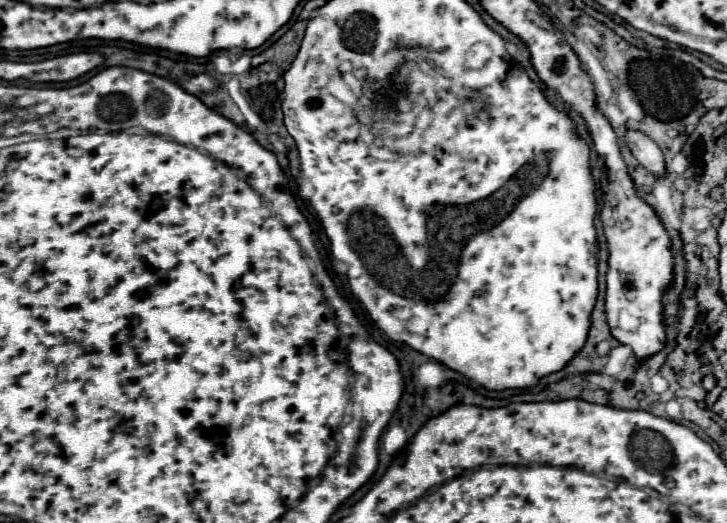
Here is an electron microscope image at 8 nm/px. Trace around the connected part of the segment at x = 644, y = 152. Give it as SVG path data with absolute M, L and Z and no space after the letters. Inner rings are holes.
M628 130L624 140L626 140L630 152L634 154L634 158L646 170L650 170L652 174L658 174L658 176L664 174L664 156L654 140L650 140L646 134L642 134L638 130Z

